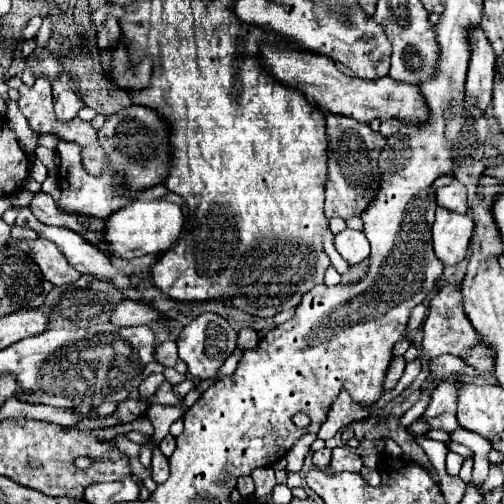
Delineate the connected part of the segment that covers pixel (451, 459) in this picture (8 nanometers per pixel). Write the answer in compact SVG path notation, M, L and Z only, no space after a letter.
M449 451L449 455L447 455L447 473L449 475L459 475L461 463L463 463L463 457L453 453L453 451Z

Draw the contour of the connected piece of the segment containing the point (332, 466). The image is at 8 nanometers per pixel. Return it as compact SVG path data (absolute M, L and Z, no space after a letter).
M335 447L333 449L333 459L329 463L329 473L339 473L339 471L351 471L359 473L363 469L363 457L353 453L347 447Z

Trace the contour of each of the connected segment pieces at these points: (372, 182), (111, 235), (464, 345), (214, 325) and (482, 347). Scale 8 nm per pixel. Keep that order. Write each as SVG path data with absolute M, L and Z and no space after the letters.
M329 113L325 117L327 137L329 137L329 163L327 163L327 181L325 181L325 215L347 219L351 215L359 215L367 209L369 201L377 193L379 187L379 169L377 157L385 147L385 137L373 131L367 123L353 121L345 115Z
M137 199L107 219L105 241L109 241L109 251L113 251L113 255L121 259L133 259L147 253L159 255L169 251L171 245L179 239L183 223L185 223L185 217L179 205L169 203L165 199L159 199L159 201Z
M445 285L433 299L431 299L431 307L429 307L429 315L425 319L423 325L423 355L427 357L427 361L433 361L439 355L455 355L455 357L463 357L465 353L469 353L473 349L473 345L479 343L479 335L473 329L473 325L469 323L465 311L463 311L463 303L461 303L461 293L453 287L453 285Z
M201 313L197 315L187 327L183 327L181 335L179 335L179 357L187 363L189 373L197 379L209 379L217 373L217 369L221 367L221 363L233 353L233 349L237 347L237 333L235 329L229 325L229 321L225 317L221 317L219 313Z
M479 343L469 353L469 357L463 357L463 361L473 365L479 373L491 373L493 371L493 351L485 343Z

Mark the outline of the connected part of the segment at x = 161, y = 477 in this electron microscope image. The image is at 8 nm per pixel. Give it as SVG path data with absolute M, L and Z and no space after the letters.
M155 447L153 449L153 463L151 463L151 469L153 469L153 481L155 483L163 483L167 481L169 477L169 463L167 463L167 457Z

